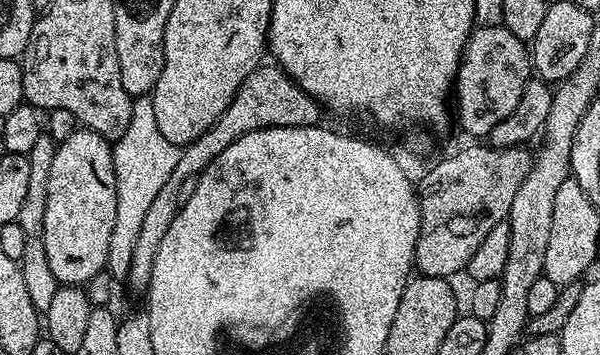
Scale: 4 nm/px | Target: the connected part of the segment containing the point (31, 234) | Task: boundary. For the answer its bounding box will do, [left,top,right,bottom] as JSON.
[16,136,58,315]

